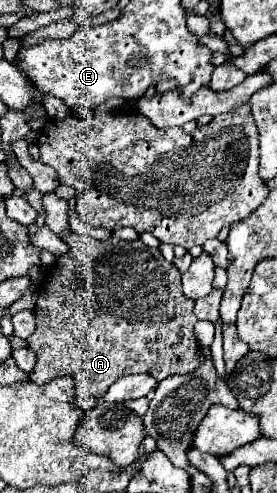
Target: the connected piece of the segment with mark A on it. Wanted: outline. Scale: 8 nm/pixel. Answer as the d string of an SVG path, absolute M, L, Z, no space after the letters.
M70 229L60 237L68 245L68 253L56 257L54 267L50 267L48 277L38 287L38 301L34 307L36 331L26 339L28 347L36 353L36 365L30 373L34 383L44 385L54 377L68 375L76 383L76 397L94 395L100 399L108 387L124 375L148 373L162 381L170 375L192 373L200 367L200 343L192 333L198 321L194 315L196 303L184 297L180 271L162 257L160 249L146 247L140 239L122 241L110 237L98 241Z

